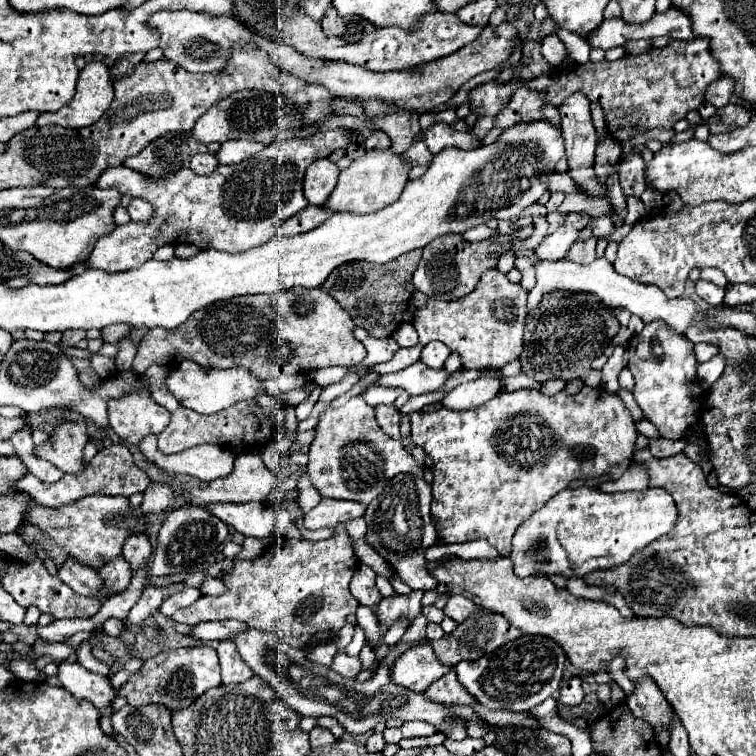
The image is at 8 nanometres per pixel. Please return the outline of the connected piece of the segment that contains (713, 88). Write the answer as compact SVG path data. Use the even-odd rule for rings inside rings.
M721 76L719 80L715 80L715 82L707 88L707 92L705 92L705 100L711 102L713 106L721 108L721 106L725 106L725 104L729 102L731 94L733 94L733 80Z

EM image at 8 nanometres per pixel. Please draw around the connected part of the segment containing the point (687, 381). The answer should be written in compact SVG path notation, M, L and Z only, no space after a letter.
M659 320L647 324L637 336L633 336L627 350L627 368L635 378L633 396L637 406L643 410L643 416L657 426L661 438L681 440L685 430L699 418L699 406L691 398L691 384L697 382L697 358L693 352L693 342Z

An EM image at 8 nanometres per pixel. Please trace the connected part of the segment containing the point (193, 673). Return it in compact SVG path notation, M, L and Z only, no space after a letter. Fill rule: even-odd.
M197 646L197 648L165 650L145 660L141 668L119 690L119 694L125 696L135 710L153 702L153 704L161 704L167 710L175 712L175 710L191 706L203 692L219 684L221 684L221 674L219 674L217 652L209 646Z

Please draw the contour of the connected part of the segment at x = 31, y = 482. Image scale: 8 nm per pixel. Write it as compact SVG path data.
M113 444L111 448L103 448L101 452L97 452L97 456L91 460L91 464L87 466L85 472L73 476L73 474L65 474L63 480L59 480L57 484L45 484L41 480L37 480L33 474L25 474L21 480L17 480L13 484L13 490L17 492L27 492L29 496L33 496L33 500L37 500L39 504L45 506L65 506L71 504L73 500L79 500L81 496L91 496L91 494L105 494L105 496L131 496L137 492L143 492L149 486L149 478L147 474L135 466L133 456L129 454L127 446L123 444Z

